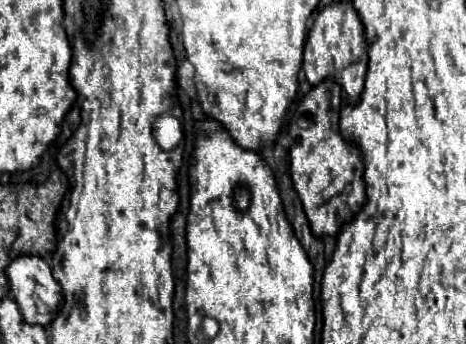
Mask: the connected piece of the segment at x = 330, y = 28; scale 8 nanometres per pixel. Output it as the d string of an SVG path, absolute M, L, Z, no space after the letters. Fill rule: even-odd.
M331 3L317 13L305 41L303 71L313 87L325 79L331 79L341 85L349 103L359 101L367 73L367 43L363 35L363 23L351 3Z

